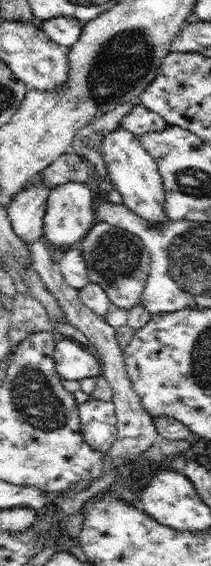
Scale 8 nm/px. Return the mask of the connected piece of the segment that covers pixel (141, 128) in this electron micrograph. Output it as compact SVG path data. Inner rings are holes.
M139 102L135 103L131 112L123 114L117 130L125 130L134 138L141 138L151 132L163 132L171 128L160 114L146 110Z

